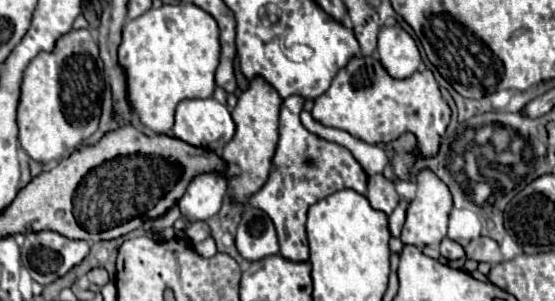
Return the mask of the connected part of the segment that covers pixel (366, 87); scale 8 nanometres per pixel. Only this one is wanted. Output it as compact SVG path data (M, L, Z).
M355 56L343 70L339 70L329 90L315 98L311 116L315 122L345 130L367 144L391 142L405 132L413 132L419 140L417 152L431 156L439 150L451 110L443 100L431 70L415 72L409 78L397 80L385 72L379 60L371 56Z

